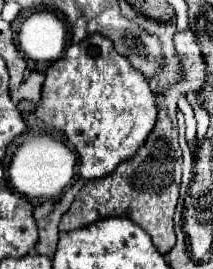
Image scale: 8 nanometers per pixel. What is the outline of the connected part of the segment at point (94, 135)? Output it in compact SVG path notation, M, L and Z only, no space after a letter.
M91 34L83 42L69 46L65 54L49 66L35 114L47 126L63 132L67 142L77 150L79 176L83 180L107 176L117 168L117 164L129 160L147 140L157 122L157 106L155 96L149 88L149 80L139 70L135 70L127 58L117 54L111 40L107 40L103 34Z

